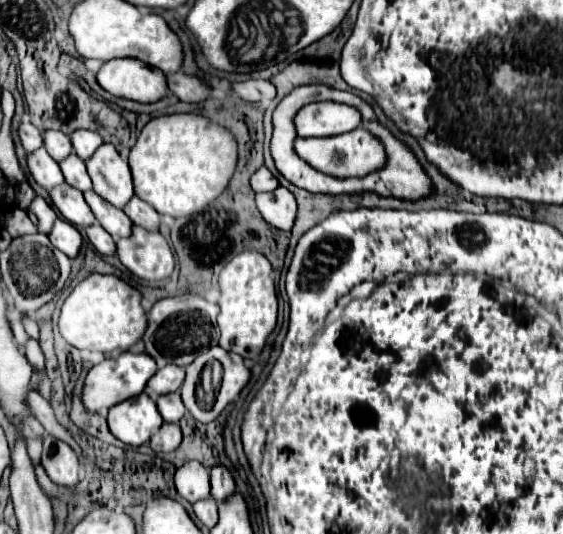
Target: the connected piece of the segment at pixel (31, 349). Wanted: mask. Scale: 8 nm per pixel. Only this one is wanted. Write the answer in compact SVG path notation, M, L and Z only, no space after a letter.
M29 339L29 341L27 341L25 355L27 355L29 363L31 363L37 371L45 373L45 355L43 355L43 351L41 351L41 347L39 347L39 343L37 343L35 339Z

